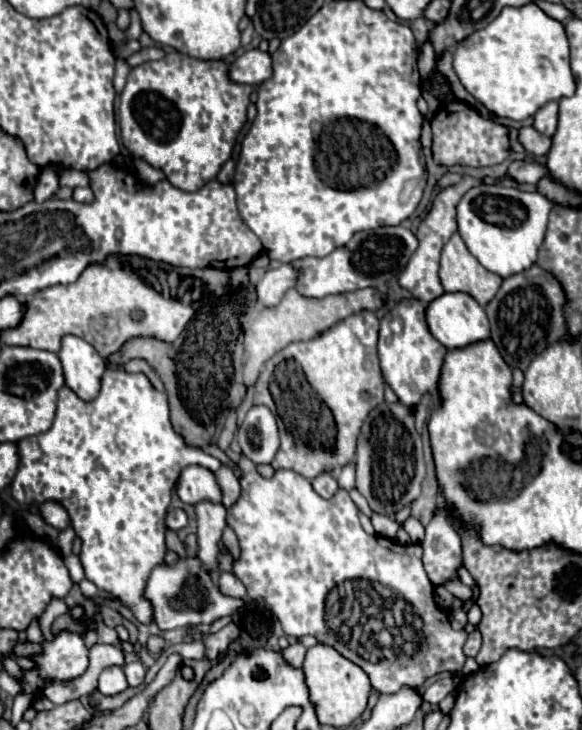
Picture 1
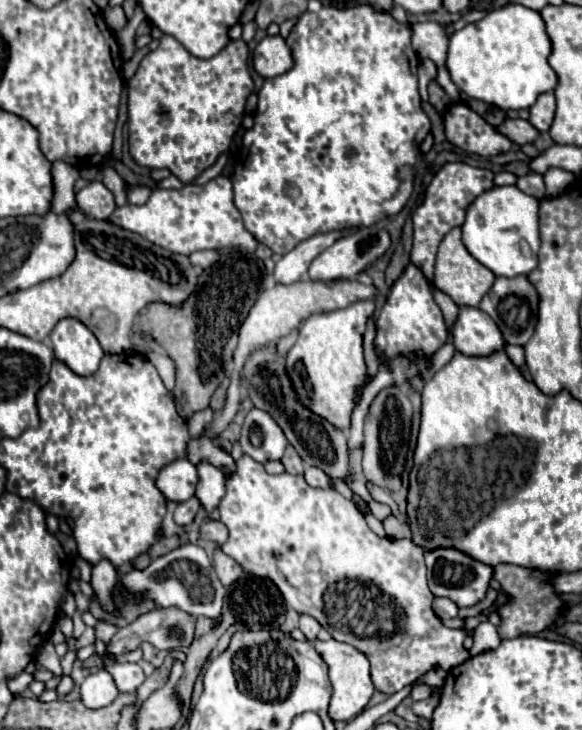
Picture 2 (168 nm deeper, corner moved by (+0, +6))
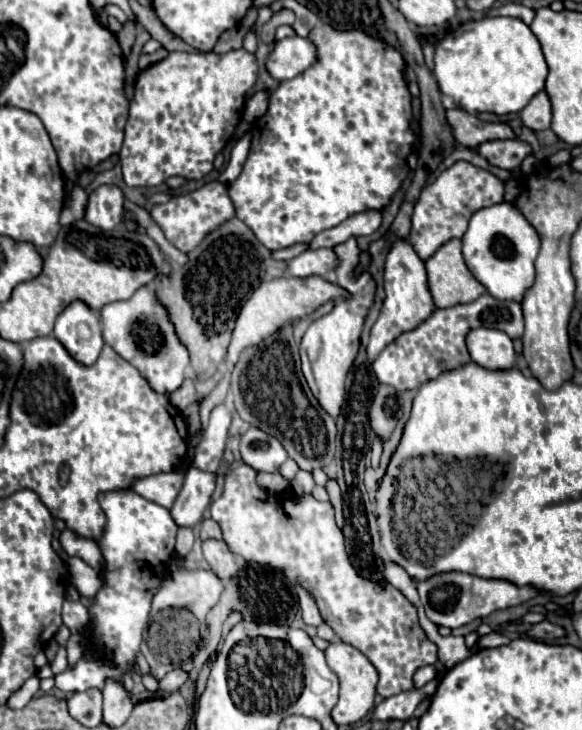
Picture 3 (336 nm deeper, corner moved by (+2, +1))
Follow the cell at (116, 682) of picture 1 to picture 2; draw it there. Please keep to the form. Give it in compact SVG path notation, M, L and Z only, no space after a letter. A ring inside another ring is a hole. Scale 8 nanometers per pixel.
M94 672L90 674L80 686L80 700L86 708L98 710L110 706L118 696L118 688L114 688L114 680L110 680L108 672Z

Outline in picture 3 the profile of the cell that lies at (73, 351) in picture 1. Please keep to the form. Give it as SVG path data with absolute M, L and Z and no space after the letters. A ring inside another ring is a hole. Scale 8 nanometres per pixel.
M70 303L56 319L54 337L80 365L94 365L104 347L100 319L82 303Z

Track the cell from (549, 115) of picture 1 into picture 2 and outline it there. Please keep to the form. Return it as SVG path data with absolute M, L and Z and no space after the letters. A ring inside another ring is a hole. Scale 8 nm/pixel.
M554 92L540 94L538 100L530 106L530 124L540 132L548 132L554 120L554 108L556 108Z

